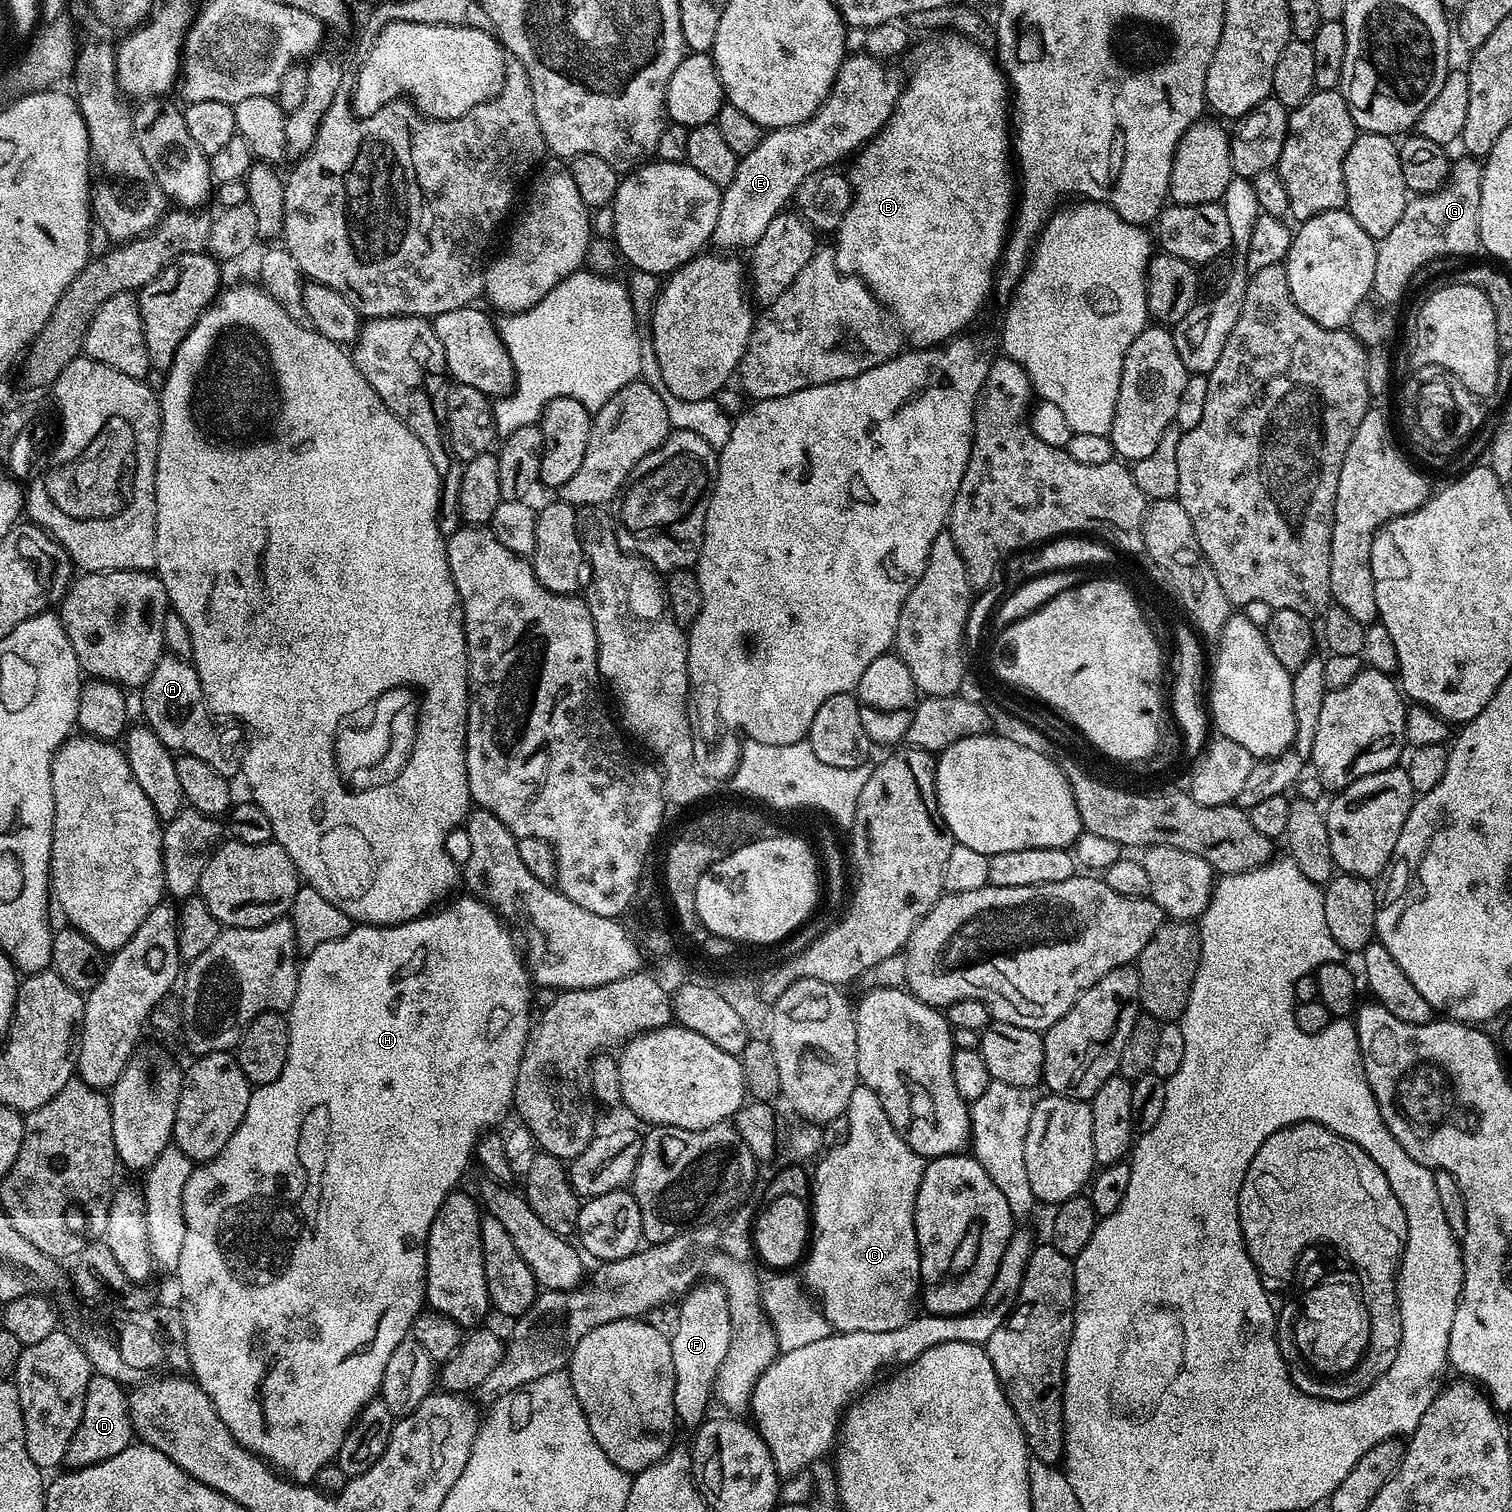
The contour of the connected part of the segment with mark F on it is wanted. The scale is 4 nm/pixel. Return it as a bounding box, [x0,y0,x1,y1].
[670,1278,732,1426]

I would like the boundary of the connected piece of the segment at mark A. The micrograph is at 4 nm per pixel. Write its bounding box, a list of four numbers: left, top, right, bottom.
[140,654,224,766]

